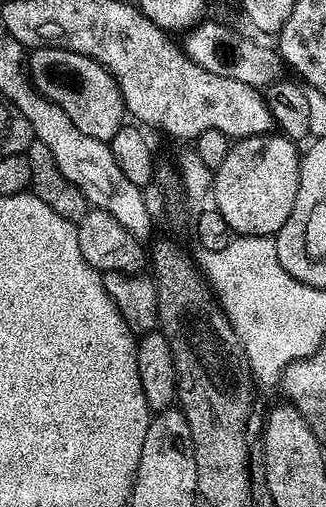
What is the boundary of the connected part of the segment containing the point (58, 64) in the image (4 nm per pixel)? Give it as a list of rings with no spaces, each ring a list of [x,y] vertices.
[[[42,46],[39,50],[30,51],[27,58],[27,69],[31,81],[38,90],[46,98],[53,100],[53,104],[57,104],[61,108],[61,112],[65,112],[65,116],[69,116],[69,120],[73,120],[73,124],[77,124],[77,128],[81,128],[81,132],[85,132],[85,136],[93,136],[97,140],[110,143],[111,137],[119,131],[120,126],[124,125],[125,107],[119,86],[113,80],[111,73],[100,62],[95,62],[72,50]]]

